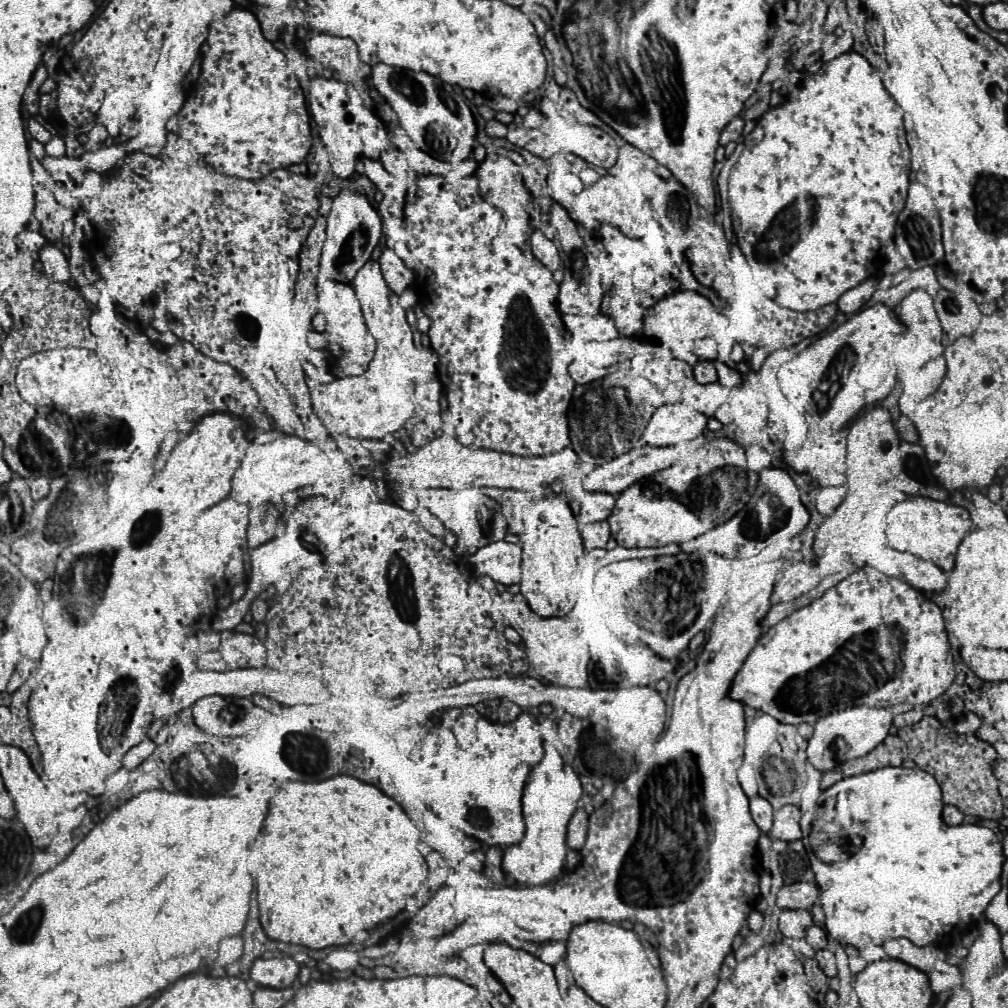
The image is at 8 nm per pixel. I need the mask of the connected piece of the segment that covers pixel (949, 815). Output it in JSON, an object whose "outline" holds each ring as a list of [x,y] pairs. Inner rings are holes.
{"outline":[[[944,806],[942,818],[946,824],[962,824],[964,822],[964,814],[956,806]]]}

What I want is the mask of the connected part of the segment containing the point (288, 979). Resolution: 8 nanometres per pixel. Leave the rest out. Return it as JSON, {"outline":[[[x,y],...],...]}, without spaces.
{"outline":[[[258,958],[250,968],[250,978],[262,988],[288,988],[298,980],[294,958]]]}

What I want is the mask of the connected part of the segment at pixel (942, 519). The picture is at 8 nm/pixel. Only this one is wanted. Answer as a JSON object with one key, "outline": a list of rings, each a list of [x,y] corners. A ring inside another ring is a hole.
{"outline":[[[908,496],[898,502],[886,516],[886,536],[894,550],[910,552],[922,560],[932,560],[942,570],[950,572],[956,562],[956,550],[962,538],[972,530],[970,512],[950,502],[938,502],[924,496]]]}

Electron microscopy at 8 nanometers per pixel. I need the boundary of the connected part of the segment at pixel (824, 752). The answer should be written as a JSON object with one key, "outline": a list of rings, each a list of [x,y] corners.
{"outline":[[[852,706],[844,710],[836,710],[830,714],[824,714],[816,724],[814,724],[814,734],[808,742],[806,754],[808,762],[820,770],[832,770],[844,760],[854,760],[870,750],[874,750],[886,736],[892,726],[892,712],[888,708],[870,708],[870,706]]]}

